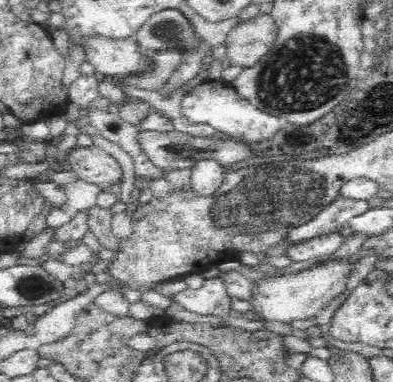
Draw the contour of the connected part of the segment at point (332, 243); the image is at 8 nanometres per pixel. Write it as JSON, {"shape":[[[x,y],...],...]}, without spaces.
{"shape":[[[339,231],[327,235],[303,241],[295,247],[289,247],[285,253],[293,262],[325,259],[332,257],[332,254],[345,243],[345,235]]]}

